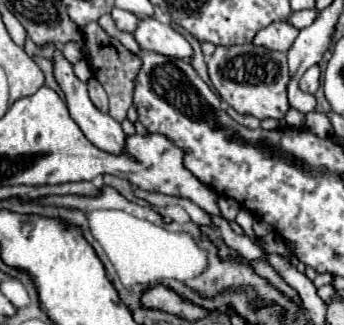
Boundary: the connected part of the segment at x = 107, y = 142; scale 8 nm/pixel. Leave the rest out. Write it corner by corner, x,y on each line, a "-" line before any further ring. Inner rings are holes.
60,49
54,51
52,55
52,65
54,65
54,79
56,83
60,85
60,89
64,91
66,95
66,105
68,105
68,111
70,111
70,117
76,121
76,125
82,129
82,133
86,135
88,141
92,141
96,147
108,151
108,153
120,153
122,147
124,147
124,141
126,141
126,135
120,127
118,121
114,121
108,113
102,113
100,109
94,107
94,103
90,101
88,97
88,89
86,89
86,83
82,83
74,71
72,71
72,65
68,63
68,59
62,55

